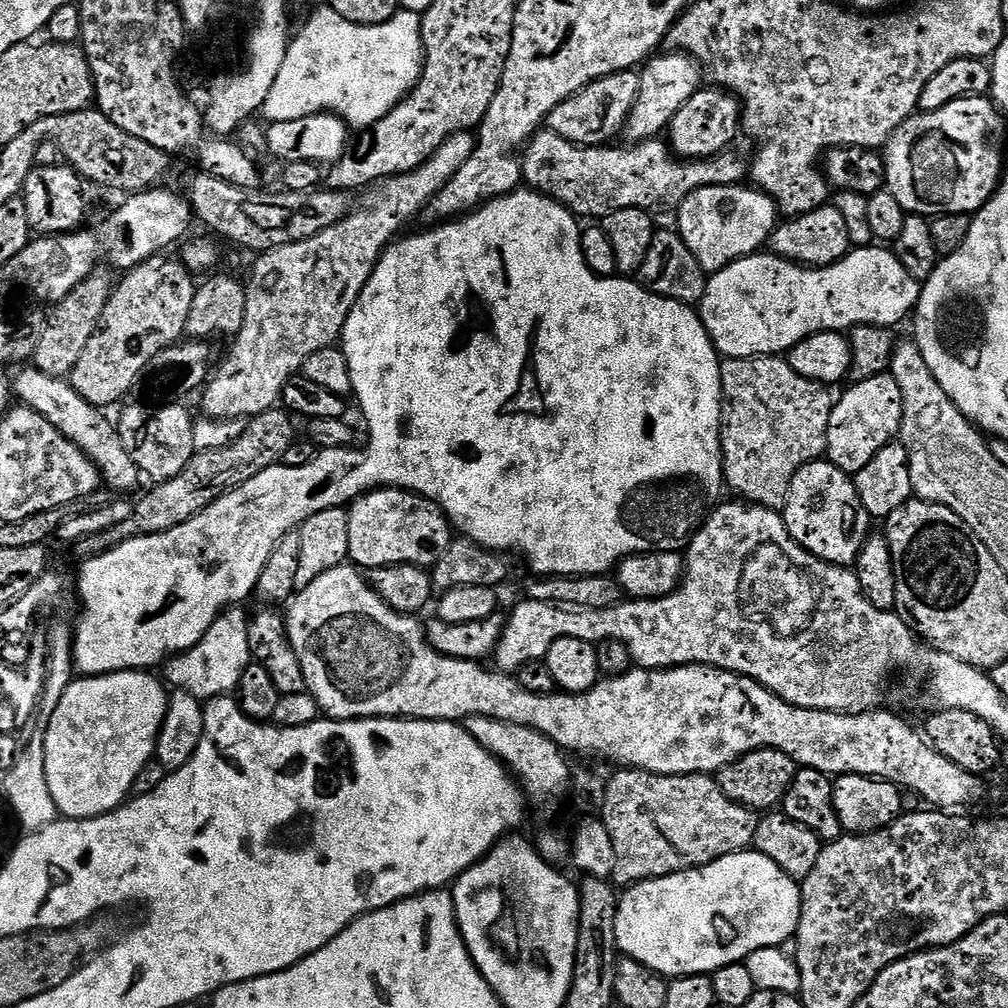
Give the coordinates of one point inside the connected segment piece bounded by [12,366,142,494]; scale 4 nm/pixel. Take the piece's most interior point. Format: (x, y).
(52, 396)

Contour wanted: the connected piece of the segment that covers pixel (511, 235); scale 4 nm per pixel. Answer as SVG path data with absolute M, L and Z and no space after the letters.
M517 190L511 192L509 196L500 196L496 200L489 200L488 203L480 205L474 212L467 216L459 217L441 223L439 226L432 226L429 232L420 232L417 236L405 235L388 245L384 250L384 255L376 264L372 276L366 282L362 294L358 298L356 305L350 310L346 318L346 326L342 333L342 351L346 362L350 366L350 382L354 400L360 403L360 412L364 415L364 420L368 423L368 449L365 452L359 452L359 447L349 446L347 448L325 448L317 451L314 459L314 466L294 466L287 468L284 463L275 464L262 474L254 474L250 482L238 486L233 492L227 492L222 498L218 498L206 510L199 512L194 518L190 518L182 526L174 526L174 530L166 530L162 534L153 536L135 536L132 540L122 542L116 547L109 547L101 551L101 556L96 556L93 560L88 560L78 571L78 604L82 611L74 625L74 639L72 642L72 658L74 668L81 677L85 676L105 676L108 672L127 672L129 670L152 670L157 666L177 656L180 652L190 650L198 641L204 637L206 630L210 630L212 623L220 617L221 612L239 605L240 600L250 597L256 591L256 583L262 574L262 566L266 566L266 558L274 554L274 546L282 542L282 538L288 532L294 532L299 529L314 514L322 514L322 510L331 508L347 509L353 500L360 496L365 496L368 492L374 492L378 488L402 488L405 492L416 492L420 496L425 496L430 502L434 502L444 511L448 517L453 529L461 537L474 541L476 544L488 548L491 552L509 554L508 552L520 551L524 555L524 560L533 568L536 576L602 576L611 573L619 565L620 561L625 560L627 556L637 556L643 552L680 552L695 536L701 524L708 519L713 508L717 507L721 499L720 491L725 491L724 483L724 455L720 452L720 416L724 412L724 395L722 394L722 378L720 377L720 365L722 357L717 352L707 334L706 326L700 320L700 313L691 304L683 304L677 300L668 300L665 296L659 296L648 291L643 284L632 278L609 278L606 276L596 276L586 266L586 262L580 253L580 233L582 231L577 217L573 216L568 209L552 200L549 196L543 196L541 192L531 190Z

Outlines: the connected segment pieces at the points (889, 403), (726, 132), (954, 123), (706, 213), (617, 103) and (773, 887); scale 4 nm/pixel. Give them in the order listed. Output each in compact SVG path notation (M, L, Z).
M885 374L857 380L845 390L832 405L828 427L828 450L826 459L838 470L854 474L882 450L882 446L893 443L900 435L904 403L898 382Z
M701 86L678 114L669 122L666 129L666 143L673 156L681 160L705 160L720 152L727 152L733 147L732 139L736 128L742 124L742 109L739 100L722 88Z
M987 95L982 96L967 96L961 100L950 102L946 106L942 106L942 110L934 110L933 112L917 111L915 116L912 116L906 122L902 122L902 126L898 126L898 130L894 130L894 134L888 139L886 147L883 149L882 155L884 165L886 166L886 188L887 191L894 194L894 198L898 198L899 204L905 214L914 216L923 216L925 218L935 218L945 216L946 214L962 214L967 216L975 214L983 208L984 203L995 194L1000 186L1002 173L1004 168L1004 152L1000 149L1000 143L1004 140L1004 120L999 108Z
M738 183L694 190L675 213L675 227L705 273L713 274L730 266L735 260L759 253L771 241L772 233L778 227L776 203L759 188L744 187L743 183Z
M632 70L598 78L566 98L566 102L559 104L548 115L547 127L554 134L581 146L607 145L611 136L616 136L619 132L621 135L625 131L639 89L640 77Z
M745 850L735 852L734 854L726 854L722 858L718 858L714 862L710 862L701 868L691 868L685 872L678 874L670 874L663 876L657 880L643 880L641 884L633 884L627 889L628 892L619 897L616 905L616 946L624 956L634 958L638 962L642 962L642 966L650 966L650 970L654 970L658 975L665 978L675 978L678 976L702 976L711 974L719 970L722 966L730 966L747 961L750 954L754 954L754 950L762 950L763 948L778 948L788 943L795 937L796 927L800 921L800 884L788 876L778 866L774 866L774 862L770 862L770 858L766 858L766 854L755 850Z

